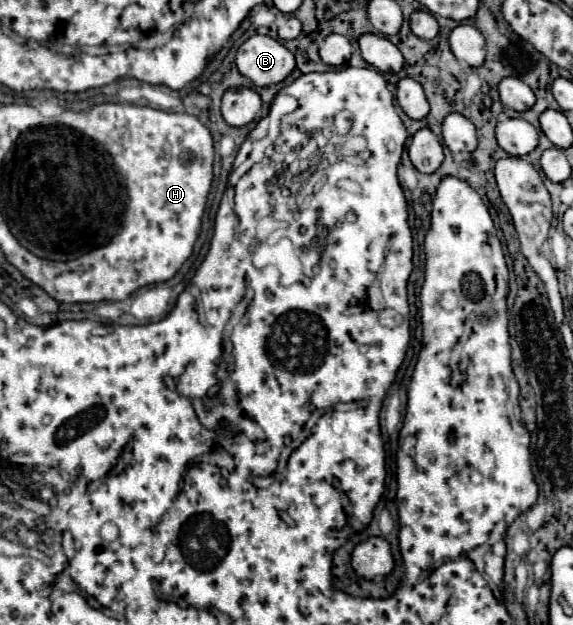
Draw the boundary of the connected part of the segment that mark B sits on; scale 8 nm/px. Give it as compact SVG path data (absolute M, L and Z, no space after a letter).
M253 35L239 45L235 57L241 75L251 79L257 87L283 81L295 67L295 57L277 39L267 35Z

